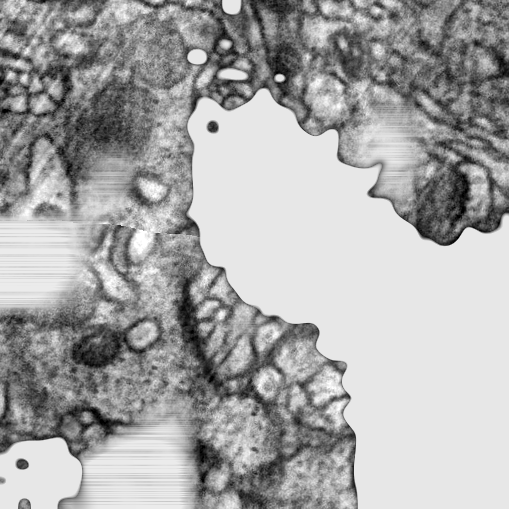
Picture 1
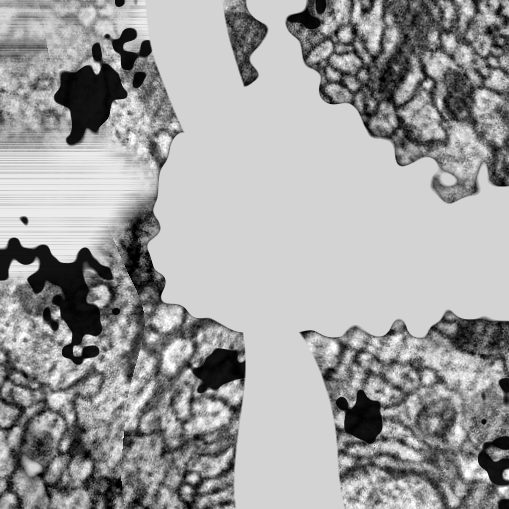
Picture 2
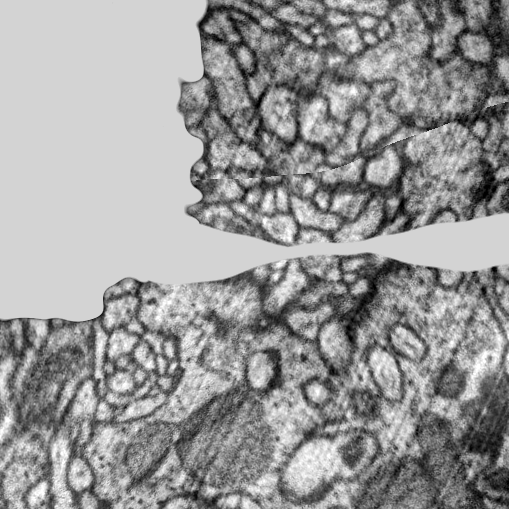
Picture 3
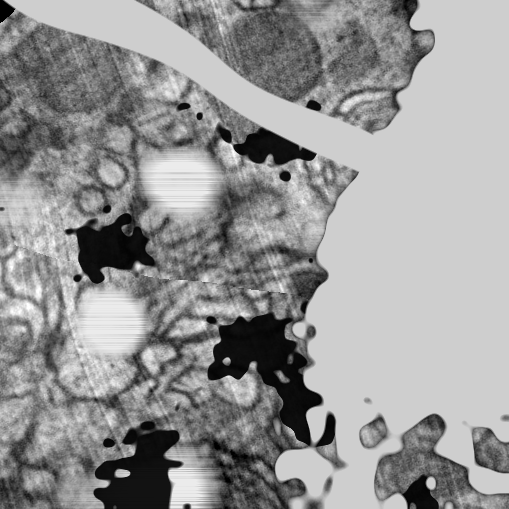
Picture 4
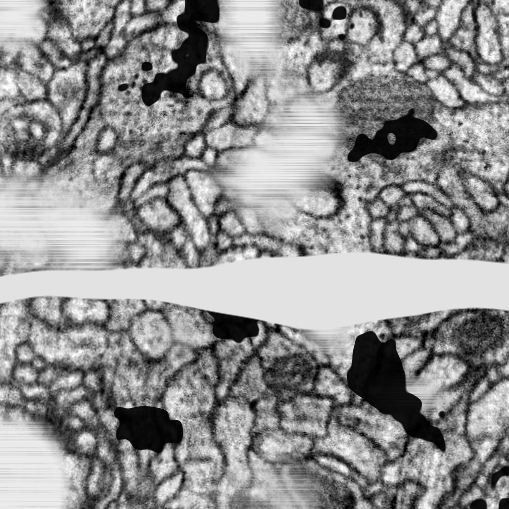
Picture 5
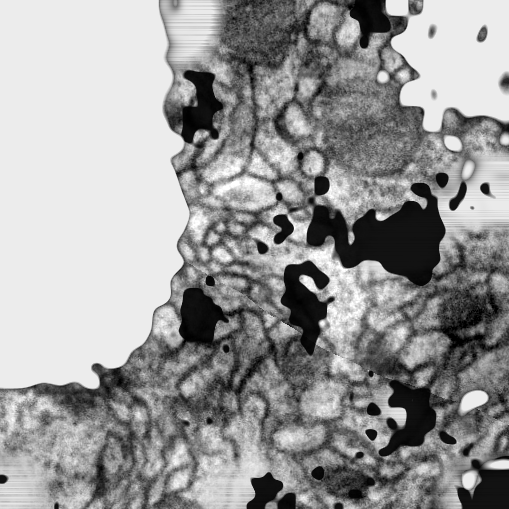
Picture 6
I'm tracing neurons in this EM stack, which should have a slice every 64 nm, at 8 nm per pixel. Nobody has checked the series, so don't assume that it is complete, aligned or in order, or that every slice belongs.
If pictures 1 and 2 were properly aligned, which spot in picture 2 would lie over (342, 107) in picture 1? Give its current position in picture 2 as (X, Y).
(432, 135)

